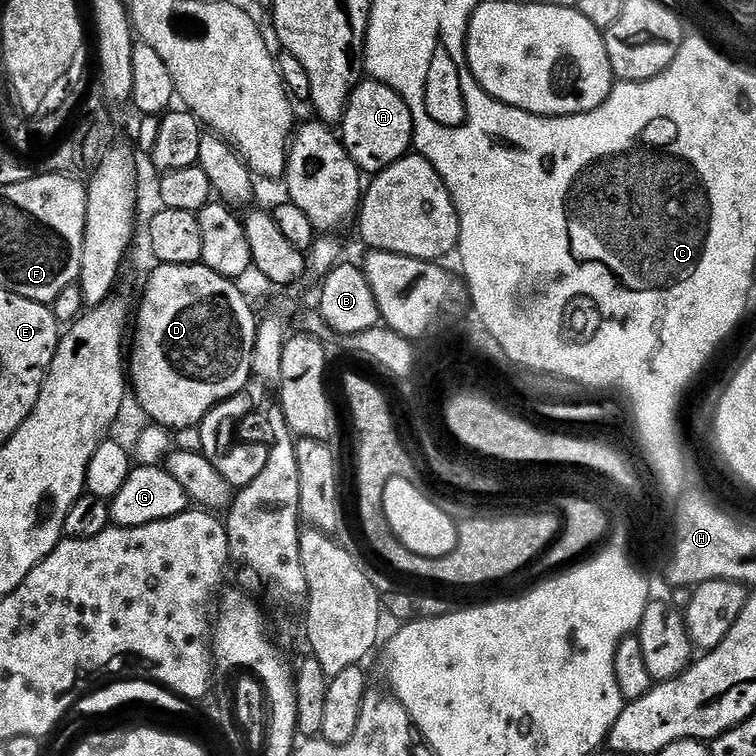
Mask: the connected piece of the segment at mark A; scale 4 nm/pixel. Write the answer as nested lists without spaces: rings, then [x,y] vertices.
[[[371,78],[357,84],[356,89],[352,91],[348,108],[344,111],[343,128],[344,149],[364,174],[386,171],[394,162],[409,155],[413,147],[410,106],[406,106],[406,102],[397,92],[390,90],[390,86],[379,84]]]

